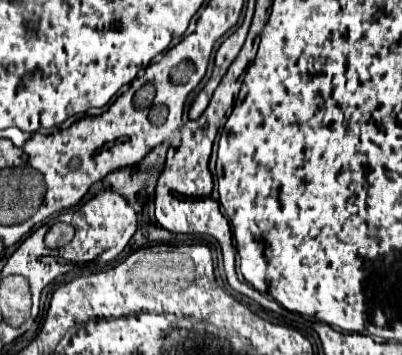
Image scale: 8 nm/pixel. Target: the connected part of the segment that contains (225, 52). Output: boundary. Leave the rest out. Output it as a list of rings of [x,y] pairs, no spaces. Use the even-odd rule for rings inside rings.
[[[247,25],[239,27],[233,35],[229,35],[229,37],[221,43],[221,47],[217,49],[215,61],[233,61],[233,59],[237,57],[237,53],[241,51],[241,47],[243,47],[245,35],[247,35]]]

